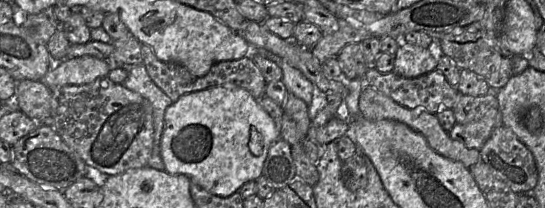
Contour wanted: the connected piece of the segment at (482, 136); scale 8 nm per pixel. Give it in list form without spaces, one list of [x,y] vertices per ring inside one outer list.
[[[498,103],[498,108],[491,108],[482,119],[468,124],[456,124],[448,133],[453,140],[479,151],[492,131],[500,125],[502,118]]]

